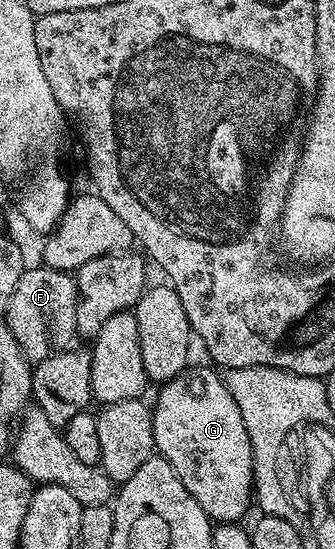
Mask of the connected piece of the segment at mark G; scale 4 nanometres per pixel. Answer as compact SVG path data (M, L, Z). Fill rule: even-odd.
M188 367L179 373L171 381L162 382L159 398L153 401L153 412L151 414L151 422L153 423L153 439L158 456L167 460L173 467L173 471L177 471L177 475L181 479L181 483L185 483L185 491L189 491L189 495L193 495L193 499L197 499L197 503L201 503L201 507L207 512L207 516L215 523L239 523L244 519L247 508L253 505L253 490L255 488L255 475L253 473L253 451L249 443L249 431L245 431L245 419L241 419L241 410L237 408L237 399L233 399L233 395L229 395L229 387L226 380L222 376L219 377L214 373L216 370L211 369L194 369Z

